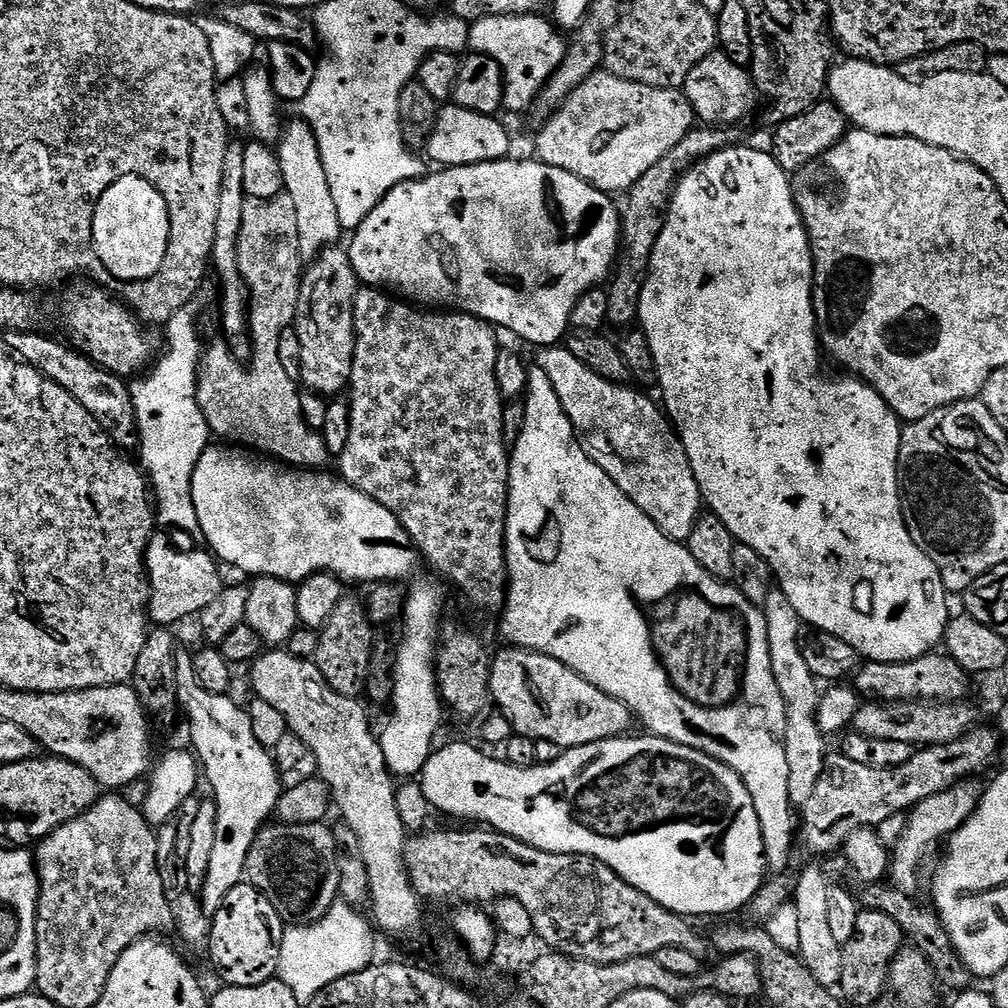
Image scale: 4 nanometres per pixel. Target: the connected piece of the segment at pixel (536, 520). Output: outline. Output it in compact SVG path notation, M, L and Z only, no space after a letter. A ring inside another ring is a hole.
M539 366L528 368L528 387L522 407L524 425L516 444L511 445L508 462L508 506L504 514L506 599L502 604L504 617L500 620L501 634L509 640L507 643L511 647L540 652L544 656L554 658L582 678L586 678L586 682L598 686L598 690L610 694L610 698L618 698L618 702L626 705L639 723L641 720L648 727L645 729L651 735L673 740L682 746L690 746L730 766L730 770L740 775L756 807L760 826L764 830L764 859L767 867L773 873L783 873L784 867L788 864L788 855L792 852L792 840L794 844L794 816L792 820L792 812L788 809L788 763L782 739L784 731L788 728L788 713L770 670L768 635L763 611L756 606L750 607L748 599L735 583L723 584L722 581L715 580L712 577L713 573L701 567L681 541L671 540L645 512L638 510L632 500L626 494L622 494L618 485L585 454L584 445L580 443L576 429L568 420L546 370Z

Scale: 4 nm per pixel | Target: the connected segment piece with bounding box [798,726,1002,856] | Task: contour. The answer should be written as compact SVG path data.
M977 726L971 728L962 738L954 742L945 744L929 744L913 751L912 757L906 762L902 762L893 768L871 768L862 766L862 762L854 762L843 754L825 755L824 766L820 775L814 782L814 790L808 793L804 804L804 817L798 820L798 840L804 843L804 848L808 852L813 852L816 856L828 856L831 852L839 853L844 846L844 839L854 830L859 828L875 829L886 818L907 813L909 810L921 804L926 798L934 794L944 792L948 788L953 788L955 784L967 781L972 778L975 772L980 772L983 768L988 768L992 764L992 759L996 756L996 751L1002 747L1002 741L997 729L983 728Z

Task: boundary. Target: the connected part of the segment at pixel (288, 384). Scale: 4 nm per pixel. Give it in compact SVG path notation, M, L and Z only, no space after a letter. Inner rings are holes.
M281 194L273 200L249 199L244 205L244 221L240 227L240 239L236 241L236 254L240 279L246 285L250 297L248 309L248 332L252 336L252 361L248 372L232 357L232 352L224 344L212 344L203 349L200 367L196 374L196 401L208 423L208 431L213 437L221 436L221 441L232 446L263 454L279 463L301 470L320 470L330 459L328 447L319 431L309 428L301 409L301 393L296 392L298 384L288 377L288 368L280 357L280 335L293 327L296 307L300 301L302 263L296 251L302 245L298 238L298 218L292 197Z

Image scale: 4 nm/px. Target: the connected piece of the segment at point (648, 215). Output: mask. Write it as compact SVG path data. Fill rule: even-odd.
M700 126L688 132L686 138L682 138L682 142L678 142L678 146L674 146L674 150L666 154L666 158L662 158L662 162L650 166L650 170L646 170L646 174L642 174L642 178L638 178L638 182L634 182L634 186L630 186L627 192L623 193L624 204L619 205L622 247L618 253L614 275L606 288L608 294L606 314L611 327L627 329L637 323L640 287L645 280L652 251L656 248L656 238L664 228L664 217L668 214L668 206L672 202L676 185L693 164L700 163L713 152L719 152L722 147L721 141L708 140L707 131L709 132L707 127Z

